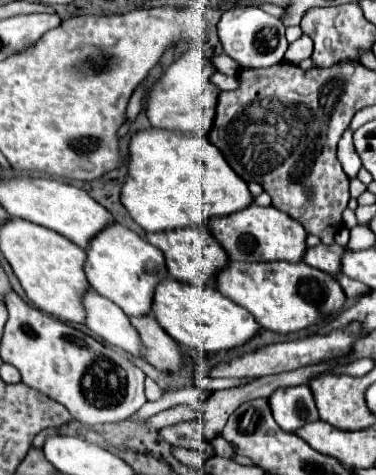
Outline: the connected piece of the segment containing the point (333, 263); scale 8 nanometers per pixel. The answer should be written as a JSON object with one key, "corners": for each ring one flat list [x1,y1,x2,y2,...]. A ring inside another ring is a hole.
{"corners":[[333,243,333,245,317,245,317,247,309,247,305,251,303,261,311,267,317,267,325,273,333,273,339,275,341,273,341,253,345,253,345,247]]}

